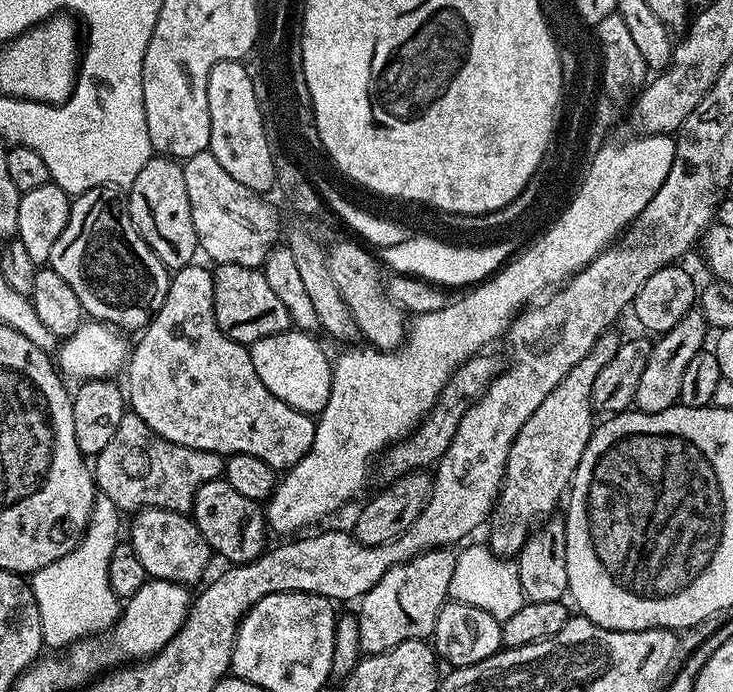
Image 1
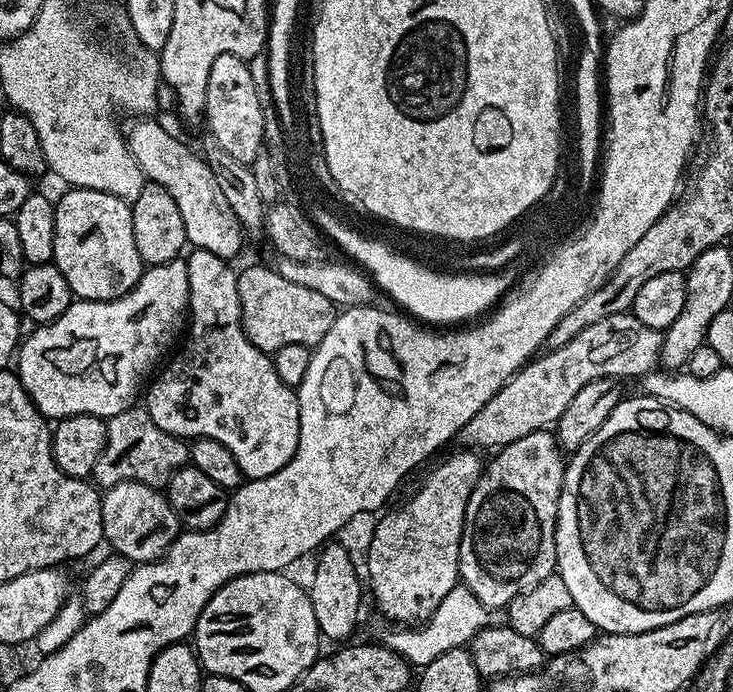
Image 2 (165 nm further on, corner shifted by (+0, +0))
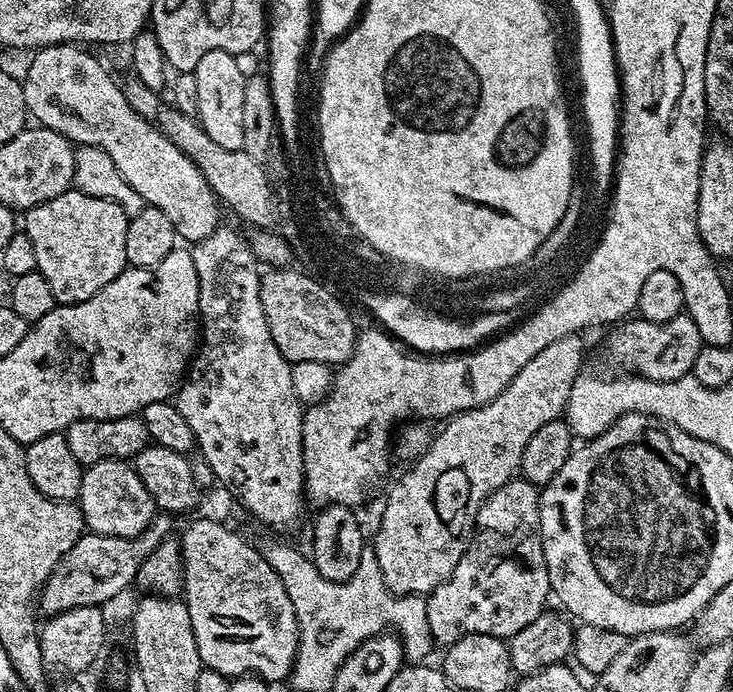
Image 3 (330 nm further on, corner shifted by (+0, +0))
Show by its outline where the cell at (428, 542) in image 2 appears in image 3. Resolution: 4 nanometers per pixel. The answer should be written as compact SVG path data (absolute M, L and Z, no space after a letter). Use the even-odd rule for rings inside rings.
M575 335L558 338L558 342L550 342L550 346L546 346L546 350L534 354L534 358L530 362L526 362L526 366L522 366L522 370L518 370L518 374L512 379L510 386L506 386L506 390L502 390L502 394L498 394L498 398L494 398L489 404L483 404L480 408L471 408L468 412L459 412L457 416L451 417L441 427L445 428L437 436L435 433L431 437L427 450L420 455L419 460L409 467L412 469L389 490L388 497L384 500L384 509L380 512L380 529L376 532L374 547L384 585L392 591L393 596L424 596L440 584L445 584L450 578L454 566L458 566L462 554L468 549L468 543L472 541L472 530L476 527L478 510L482 506L482 502L486 502L486 498L490 498L490 494L494 490L498 490L498 486L502 486L507 480L513 479L517 475L522 462L522 450L526 450L526 442L530 442L530 438L534 434L538 434L538 430L542 430L542 426L546 426L546 422L554 422L565 415L570 390L576 379L582 374L580 366L584 362L584 344L580 339L579 335Z

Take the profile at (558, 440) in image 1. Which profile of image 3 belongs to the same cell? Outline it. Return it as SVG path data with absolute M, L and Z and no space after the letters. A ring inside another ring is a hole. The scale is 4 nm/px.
M523 478L507 480L482 502L472 541L445 584L427 593L426 618L437 645L458 642L466 634L510 638L545 611L552 583L540 533L541 489Z

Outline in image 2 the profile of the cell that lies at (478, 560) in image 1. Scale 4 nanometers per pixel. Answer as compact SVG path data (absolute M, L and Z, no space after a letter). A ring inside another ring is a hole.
M457 583L446 598L442 598L442 606L434 610L432 617L425 624L419 626L396 626L382 637L385 648L393 648L403 660L407 660L413 666L423 666L434 662L434 658L446 654L446 650L463 648L471 645L472 639L481 630L493 623L493 613L478 598L474 598L472 591L464 583Z

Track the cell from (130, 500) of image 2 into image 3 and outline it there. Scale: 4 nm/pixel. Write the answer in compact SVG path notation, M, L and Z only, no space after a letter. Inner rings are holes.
M99 460L87 465L78 503L87 531L103 536L134 538L151 526L158 514L154 498L150 498L146 486L142 486L142 478L138 478L135 467L126 460Z

